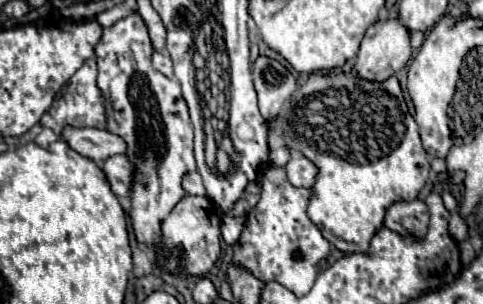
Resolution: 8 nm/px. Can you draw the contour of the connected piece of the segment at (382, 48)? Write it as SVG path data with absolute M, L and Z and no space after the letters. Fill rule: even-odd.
M388 20L388 22L376 22L370 26L360 42L360 50L356 56L356 74L362 80L368 82L384 82L386 78L398 74L410 60L412 48L410 48L410 32L398 22L398 20Z

